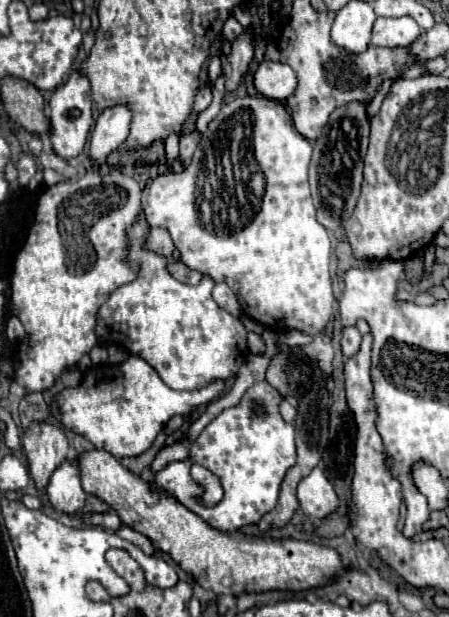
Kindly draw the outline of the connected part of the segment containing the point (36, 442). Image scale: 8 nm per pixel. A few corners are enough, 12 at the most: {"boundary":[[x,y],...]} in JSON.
{"boundary":[[30,423],[22,447],[40,489],[70,453],[64,429]]}

